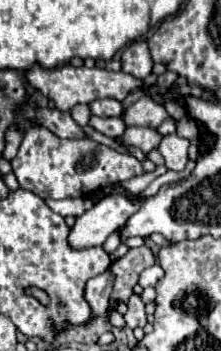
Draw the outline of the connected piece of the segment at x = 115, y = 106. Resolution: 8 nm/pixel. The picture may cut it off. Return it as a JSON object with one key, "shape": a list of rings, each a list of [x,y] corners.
{"shape":[[[103,98],[103,100],[91,102],[89,108],[91,108],[91,114],[95,114],[95,116],[121,116],[123,102],[115,100],[115,98]]]}

